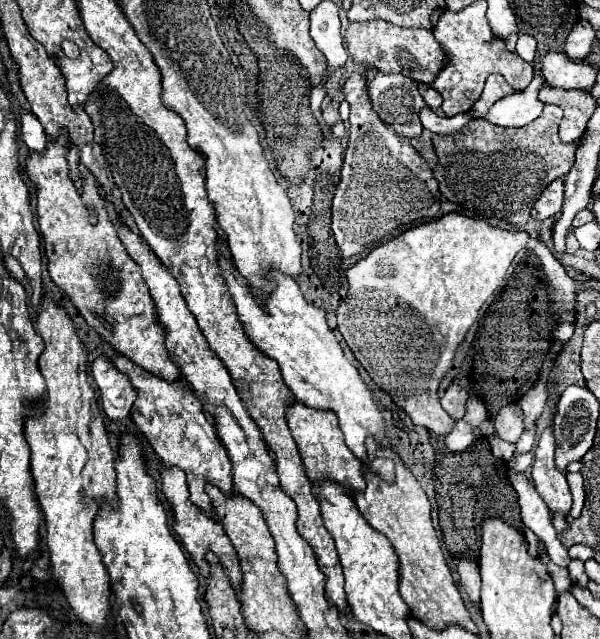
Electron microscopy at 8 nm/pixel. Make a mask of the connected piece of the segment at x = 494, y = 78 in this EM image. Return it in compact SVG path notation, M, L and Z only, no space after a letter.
M490 75L486 79L486 87L484 87L478 103L470 109L470 115L472 117L484 117L488 113L488 109L494 105L494 101L498 101L510 93L514 93L514 89L504 81L502 75Z

